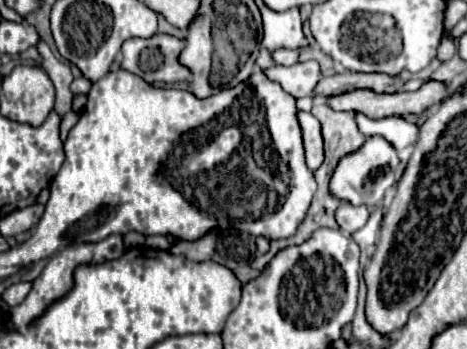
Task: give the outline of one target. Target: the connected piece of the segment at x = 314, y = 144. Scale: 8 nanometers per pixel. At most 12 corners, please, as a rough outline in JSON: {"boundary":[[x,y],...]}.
{"boundary":[[297,111],[303,131],[307,167],[323,163],[323,137],[319,121]]}

